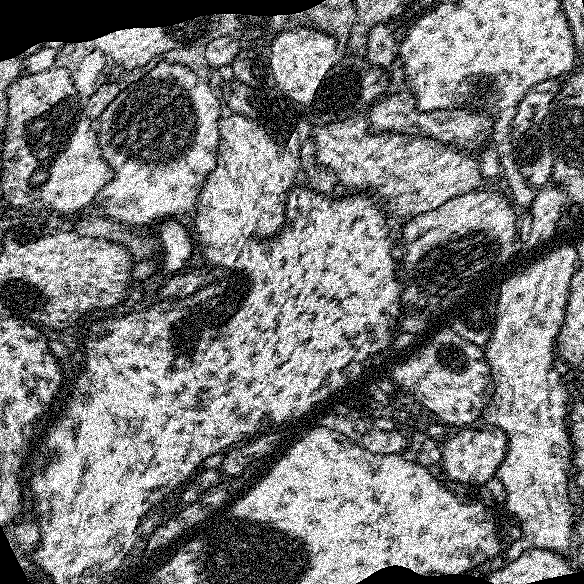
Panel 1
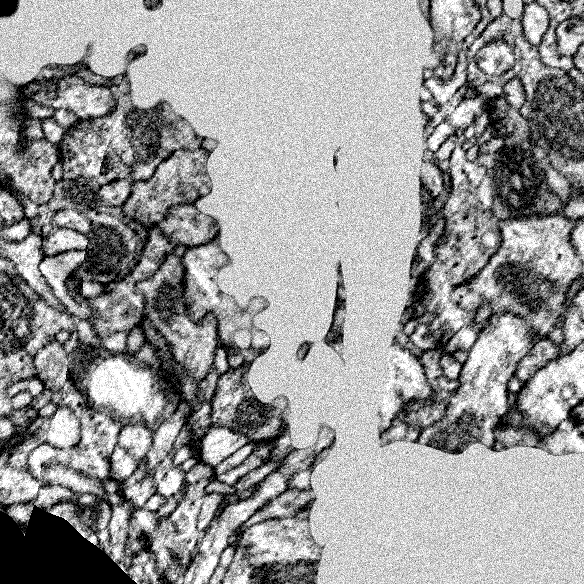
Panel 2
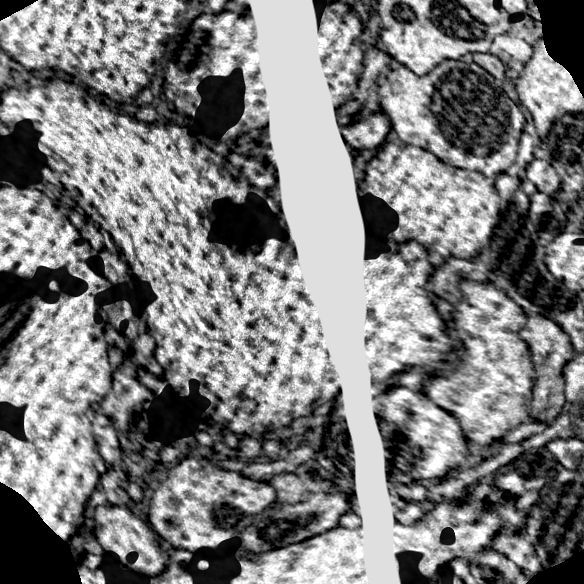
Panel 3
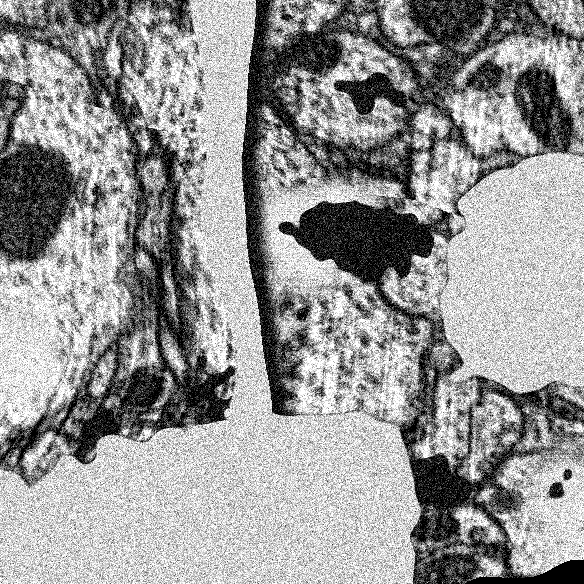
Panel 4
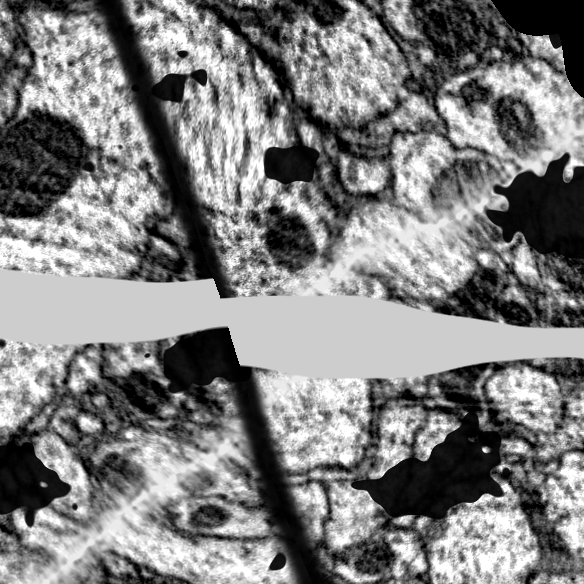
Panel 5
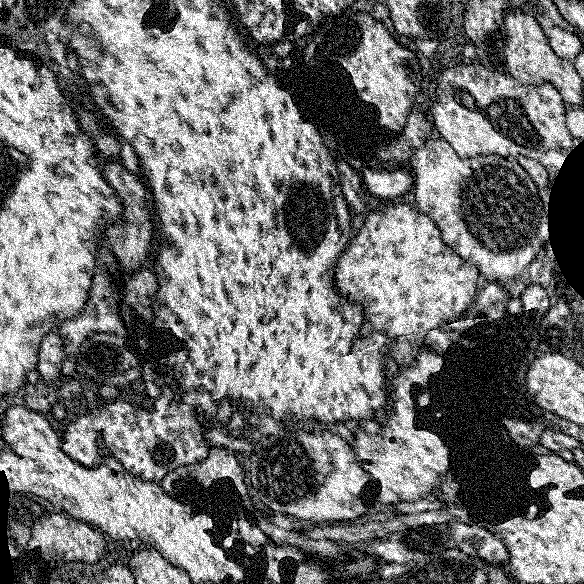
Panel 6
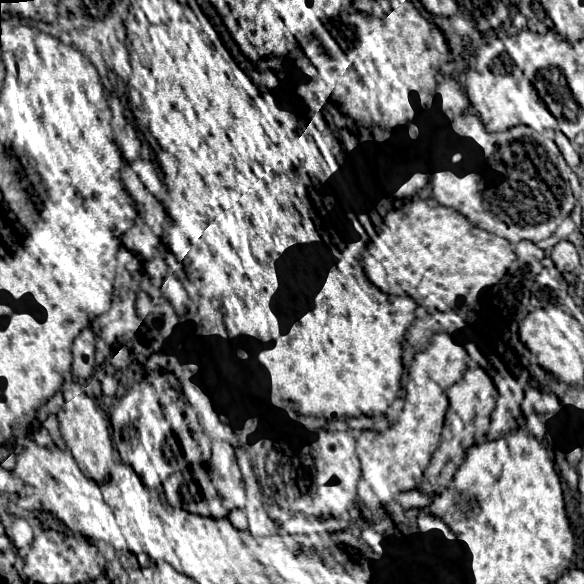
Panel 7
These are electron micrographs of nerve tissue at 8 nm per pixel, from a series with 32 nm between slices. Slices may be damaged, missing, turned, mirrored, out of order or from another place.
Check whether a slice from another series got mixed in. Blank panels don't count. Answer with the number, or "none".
2

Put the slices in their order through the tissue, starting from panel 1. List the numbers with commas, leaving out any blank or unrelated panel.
1, 6, 3, 7, 4, 5

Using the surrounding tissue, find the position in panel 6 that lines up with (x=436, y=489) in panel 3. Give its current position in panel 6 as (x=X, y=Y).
(x=300, y=529)

